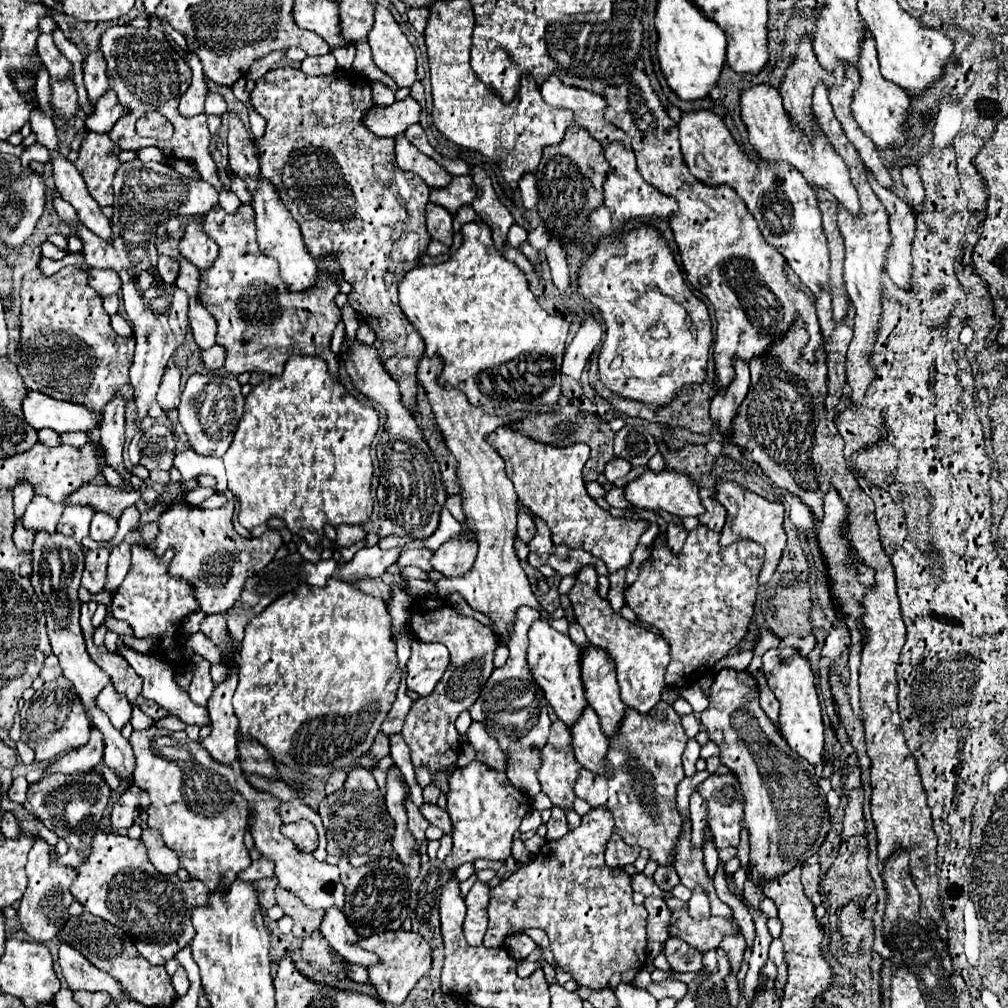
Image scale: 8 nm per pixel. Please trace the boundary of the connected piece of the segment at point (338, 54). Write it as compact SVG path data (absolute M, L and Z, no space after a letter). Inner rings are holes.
M344 45L344 47L336 47L336 49L332 49L332 55L336 57L338 69L342 69L342 71L350 71L352 61L354 61L354 55L356 55L356 49L354 49L352 45Z

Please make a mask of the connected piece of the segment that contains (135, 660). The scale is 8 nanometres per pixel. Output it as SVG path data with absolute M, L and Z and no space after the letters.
M122 647L120 655L124 655L124 659L130 663L130 667L144 679L144 687L142 687L142 697L144 699L152 699L156 701L160 707L164 707L166 711L170 711L174 717L178 717L180 721L184 721L186 725L208 725L208 711L206 707L196 705L186 691L182 691L174 679L174 669L172 665L168 665L168 661L160 661L160 657L152 657L152 653L138 653L130 647Z

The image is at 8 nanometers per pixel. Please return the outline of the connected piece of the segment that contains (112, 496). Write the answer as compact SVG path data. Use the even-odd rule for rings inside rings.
M88 483L84 487L80 487L78 493L72 493L72 497L68 497L68 505L92 505L96 511L104 511L104 513L112 513L112 517L120 517L122 511L130 505L134 505L140 499L140 491L122 491L118 487L112 487L108 483L102 485L94 485Z

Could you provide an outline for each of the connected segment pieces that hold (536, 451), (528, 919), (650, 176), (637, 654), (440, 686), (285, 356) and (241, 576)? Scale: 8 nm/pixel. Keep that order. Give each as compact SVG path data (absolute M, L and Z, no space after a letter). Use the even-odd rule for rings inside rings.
M498 427L490 437L490 445L504 459L506 475L514 483L520 505L524 505L532 515L540 517L548 525L552 541L556 545L568 545L570 549L588 549L594 557L600 557L606 563L608 573L616 573L618 569L630 565L630 553L638 547L638 539L650 523L614 517L598 507L596 501L586 493L582 467L590 455L588 445L540 445L536 441L528 441L528 437L522 437L508 427Z
M592 809L582 817L578 829L566 833L562 839L548 841L540 853L524 867L514 871L508 879L490 891L488 905L488 931L484 937L486 947L502 947L504 939L524 931L526 927L540 927L548 933L550 951L556 963L572 973L580 987L594 991L606 989L614 973L626 973L630 969L640 971L648 959L646 955L646 909L632 901L630 875L622 869L612 869L604 863L604 849L614 829L614 817L608 809Z
M636 71L632 73L632 81L628 81L628 85L608 89L604 99L608 101L606 119L630 137L638 171L644 181L678 201L678 213L672 215L670 227L674 231L686 279L692 287L702 291L716 309L716 393L724 393L732 383L736 375L736 359L750 363L752 359L764 357L768 349L786 337L798 319L804 321L808 331L808 343L802 347L802 359L818 365L816 349L822 347L824 341L812 297L788 281L784 269L786 259L764 241L756 219L748 213L736 191L728 185L704 185L688 173L680 153L678 127L668 117L658 95L650 87L648 77L642 71Z
M584 567L576 575L576 585L570 591L570 601L574 615L584 629L588 641L600 649L606 649L610 657L616 663L618 673L618 685L620 685L620 697L622 701L636 709L638 713L648 713L662 697L664 689L664 671L670 663L670 645L656 633L642 629L622 615L618 615L608 599L602 599L598 595L598 575L592 567Z
M420 597L412 603L410 631L420 641L438 641L446 645L450 651L450 669L446 669L446 673L428 697L420 697L418 701L414 701L404 723L402 737L410 747L412 765L416 771L420 767L426 767L432 777L438 771L452 775L452 771L458 769L460 755L460 735L454 727L454 721L462 711L470 709L470 705L478 699L480 689L488 681L490 673L494 671L492 657L498 643L496 637L492 637L490 627L482 625L474 617L460 617L446 599L436 597Z
M248 203L240 205L236 213L226 213L220 205L212 207L202 219L202 229L220 247L216 265L206 269L200 277L198 299L218 321L216 343L226 347L224 369L232 375L260 371L278 377L292 355L314 355L322 357L328 363L332 377L338 379L338 355L330 349L330 339L336 323L342 319L342 313L334 301L340 293L338 281L344 279L340 259L336 255L332 257L332 253L316 257L316 283L298 293L294 301L276 301L274 297L294 293L282 281L278 261L260 253L256 245L254 213ZM256 327L262 327L264 331L250 331Z
M186 501L174 503L158 517L160 533L150 545L158 557L162 557L168 547L174 549L170 573L186 577L192 583L196 599L200 601L200 609L208 615L226 613L232 609L232 605L240 599L246 579L262 571L282 545L278 531L266 531L262 537L242 539L232 527L230 509L234 509L234 501L226 501L222 507L212 511L198 509Z

